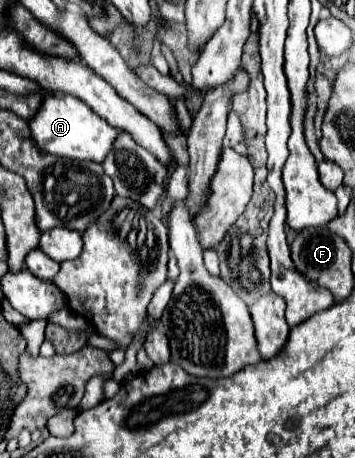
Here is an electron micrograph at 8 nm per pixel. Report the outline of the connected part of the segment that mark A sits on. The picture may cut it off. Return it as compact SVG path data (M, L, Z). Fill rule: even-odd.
M48 94L44 96L42 108L28 120L32 138L36 146L48 154L64 156L72 160L92 160L102 162L110 152L110 146L116 138L116 128L112 128L104 118L98 118L82 100L66 94Z

